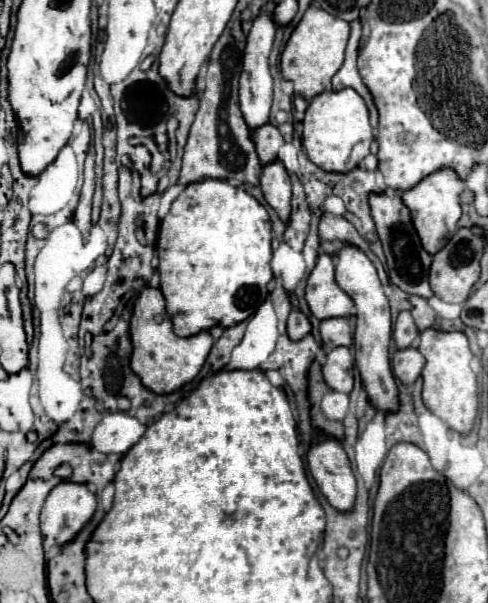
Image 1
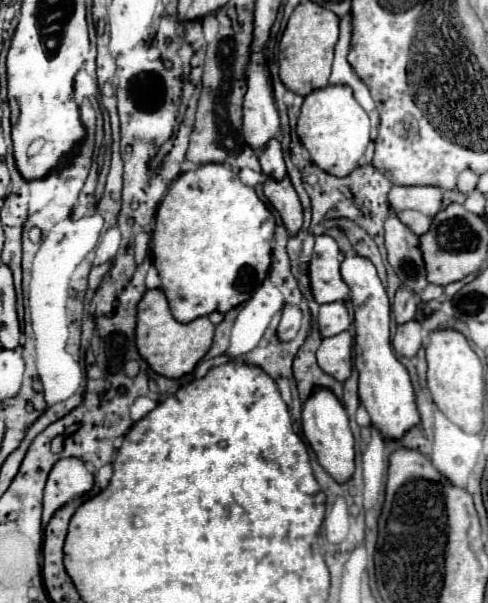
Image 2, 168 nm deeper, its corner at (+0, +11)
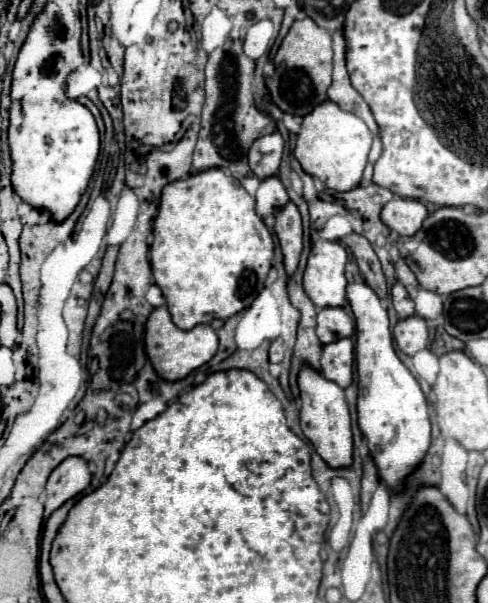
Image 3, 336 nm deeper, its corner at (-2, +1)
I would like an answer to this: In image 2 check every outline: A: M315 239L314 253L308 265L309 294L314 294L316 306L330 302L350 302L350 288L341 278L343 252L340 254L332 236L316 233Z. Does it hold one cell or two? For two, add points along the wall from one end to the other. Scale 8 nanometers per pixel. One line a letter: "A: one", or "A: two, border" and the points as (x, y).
A: one

